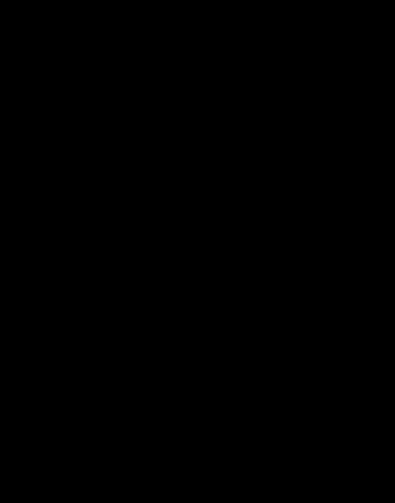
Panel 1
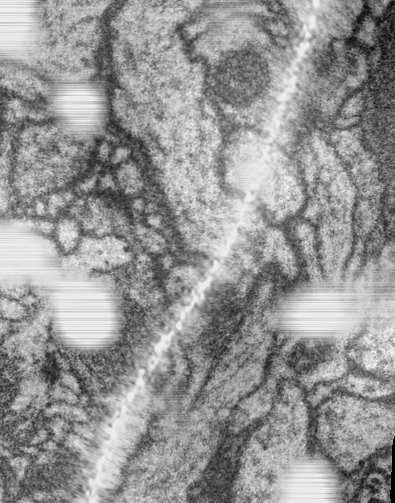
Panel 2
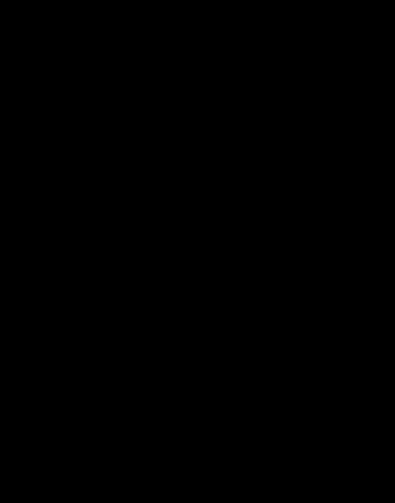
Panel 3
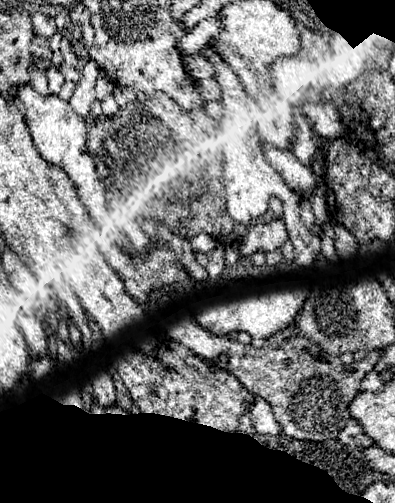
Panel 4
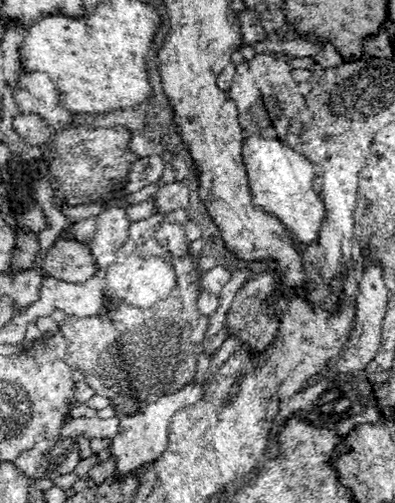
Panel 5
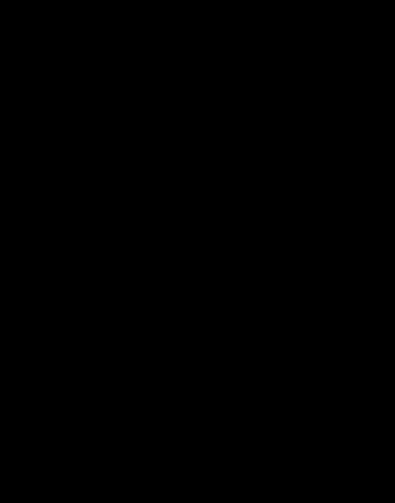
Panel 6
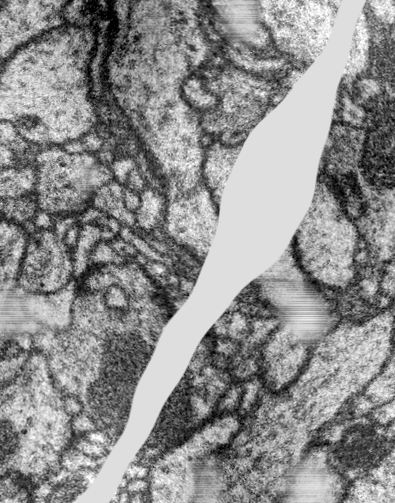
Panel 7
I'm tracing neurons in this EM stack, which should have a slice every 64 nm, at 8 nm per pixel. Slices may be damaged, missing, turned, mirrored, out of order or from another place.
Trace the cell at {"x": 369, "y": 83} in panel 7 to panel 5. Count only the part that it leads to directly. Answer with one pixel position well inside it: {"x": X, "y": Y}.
{"x": 379, "y": 47}

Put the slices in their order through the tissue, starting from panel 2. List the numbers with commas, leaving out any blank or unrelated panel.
2, 4, 5, 7

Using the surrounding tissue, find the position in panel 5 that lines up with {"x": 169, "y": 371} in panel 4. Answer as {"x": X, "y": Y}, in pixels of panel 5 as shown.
{"x": 385, "y": 231}

